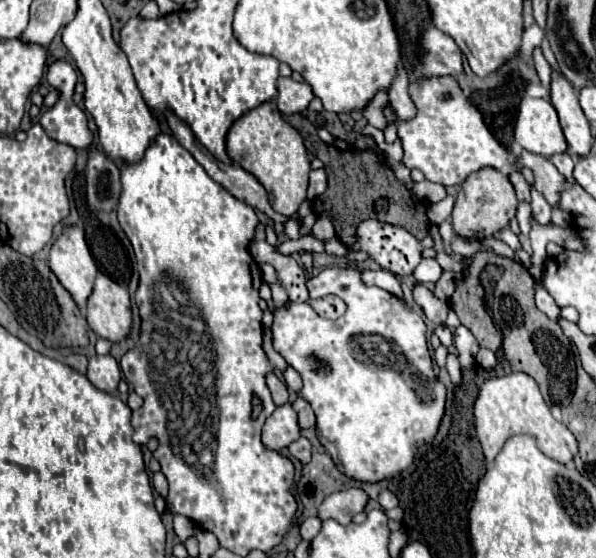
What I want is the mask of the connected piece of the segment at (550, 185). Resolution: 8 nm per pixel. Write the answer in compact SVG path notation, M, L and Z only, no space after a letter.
M521 151L519 153L519 161L523 161L523 165L527 165L529 169L533 169L537 191L543 193L543 197L547 199L549 205L555 205L555 201L559 201L559 191L567 189L565 177L545 157Z

